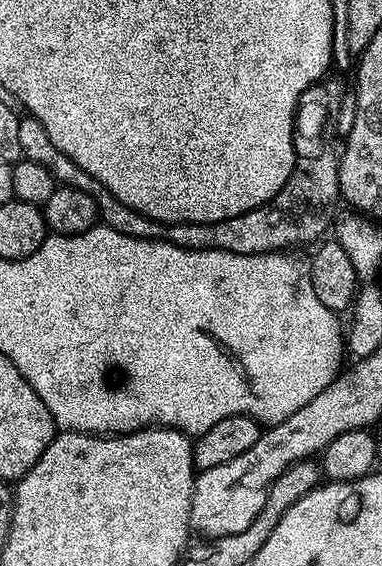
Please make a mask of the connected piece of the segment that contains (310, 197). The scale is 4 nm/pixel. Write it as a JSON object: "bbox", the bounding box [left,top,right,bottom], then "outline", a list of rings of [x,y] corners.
{"bbox":[17,80,342,254],"outline":[[[330,80],[311,84],[298,99],[294,118],[294,152],[298,159],[291,171],[289,182],[269,203],[249,210],[245,214],[237,214],[237,218],[225,218],[221,222],[189,222],[188,224],[172,224],[170,226],[150,220],[137,210],[125,206],[97,178],[85,174],[81,166],[73,158],[61,154],[57,146],[46,132],[45,126],[37,118],[24,115],[17,126],[17,138],[21,141],[23,156],[40,166],[45,166],[49,174],[55,176],[60,185],[85,190],[97,202],[102,223],[121,234],[129,234],[146,240],[168,240],[189,250],[225,250],[233,254],[265,254],[266,252],[283,252],[295,250],[298,244],[314,245],[320,238],[328,235],[333,221],[336,219],[335,203],[340,203],[339,194],[339,162],[336,151],[325,136],[338,112],[342,93],[338,86]]]}

